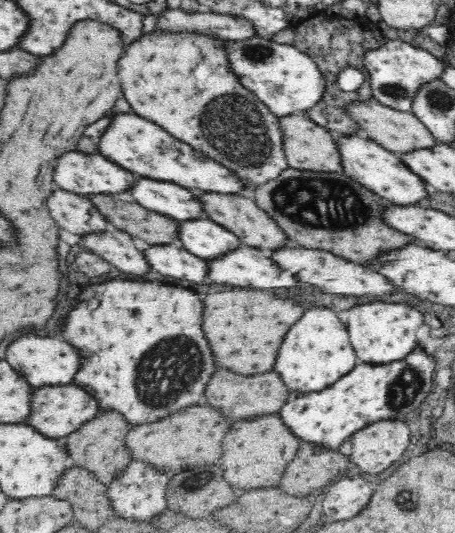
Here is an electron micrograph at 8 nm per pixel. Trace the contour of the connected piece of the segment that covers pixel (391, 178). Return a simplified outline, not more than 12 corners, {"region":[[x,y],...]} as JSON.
{"region":[[363,135],[335,136],[343,172],[394,204],[431,188],[400,154]]}

